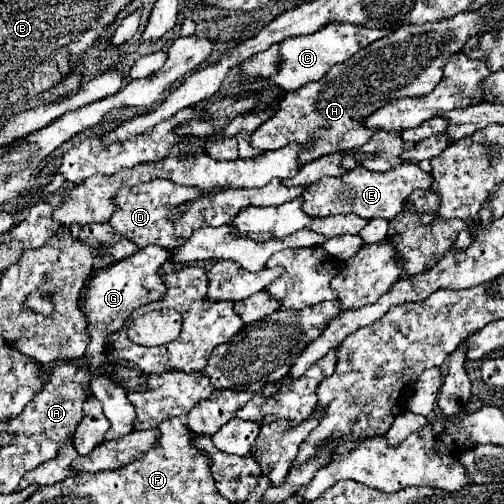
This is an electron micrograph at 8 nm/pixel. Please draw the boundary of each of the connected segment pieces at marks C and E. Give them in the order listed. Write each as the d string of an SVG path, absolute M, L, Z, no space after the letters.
M331 23L313 35L289 37L289 39L281 41L281 51L279 51L281 53L281 69L277 75L271 77L271 81L285 91L295 91L295 89L303 87L305 83L319 81L335 63L347 61L359 49L367 47L375 39L377 39L377 29L353 27L349 23Z
M403 163L387 173L367 171L363 167L355 167L341 177L325 177L319 183L311 185L303 193L303 211L313 217L327 217L337 213L357 213L365 219L387 219L391 221L395 215L403 211L403 201L417 189L429 191L433 185L433 175L425 173L417 163Z

